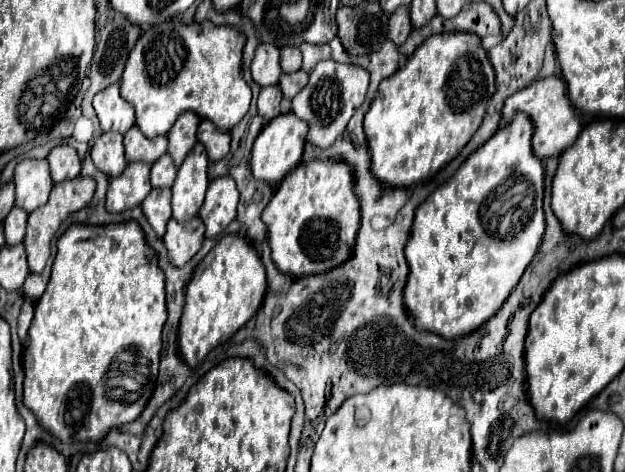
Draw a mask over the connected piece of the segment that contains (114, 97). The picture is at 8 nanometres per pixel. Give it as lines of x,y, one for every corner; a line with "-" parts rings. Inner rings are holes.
119,83
109,85
93,99
93,109
99,117
103,131
125,133
135,125
135,109
119,93

